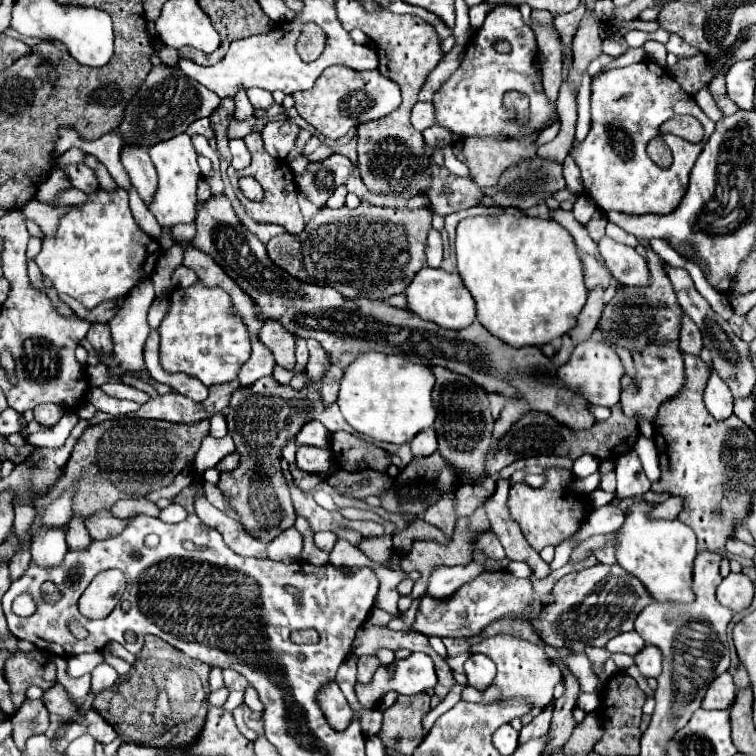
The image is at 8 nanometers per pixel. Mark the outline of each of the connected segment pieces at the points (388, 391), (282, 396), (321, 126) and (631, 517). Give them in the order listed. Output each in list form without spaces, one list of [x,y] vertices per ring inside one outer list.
[[[379,352],[361,354],[343,374],[337,404],[343,418],[359,434],[379,442],[403,444],[435,422],[435,406],[431,400],[435,378],[423,364],[407,362],[399,356]]]
[[[307,340],[309,344],[309,364],[307,364],[307,378],[309,384],[301,390],[291,386],[277,384],[273,376],[265,376],[251,384],[249,388],[237,388],[231,396],[229,408],[225,408],[225,418],[229,426],[229,436],[235,442],[235,452],[241,456],[239,466],[231,472],[221,472],[219,490],[231,502],[231,506],[241,514],[241,522],[249,534],[271,542],[277,534],[291,528],[293,518],[293,504],[287,490],[287,482],[281,472],[281,450],[283,446],[293,440],[299,430],[317,418],[325,410],[321,400],[321,378],[329,370],[329,356],[317,340]]]
[[[333,66],[319,76],[317,84],[305,92],[295,92],[295,108],[317,132],[329,140],[339,140],[353,126],[391,114],[401,104],[401,92],[395,82],[385,78],[379,70],[353,72],[353,68]]]
[[[637,500],[625,514],[623,526],[617,530],[615,558],[617,564],[637,576],[657,600],[691,602],[691,568],[697,556],[697,536],[681,520],[655,520],[651,516],[655,504]]]

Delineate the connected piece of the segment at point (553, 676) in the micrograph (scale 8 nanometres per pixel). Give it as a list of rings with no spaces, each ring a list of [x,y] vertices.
[[[499,634],[499,636],[485,638],[483,642],[475,644],[471,652],[481,652],[497,664],[497,674],[491,684],[491,686],[499,688],[499,692],[501,692],[501,698],[497,702],[511,700],[513,696],[521,696],[525,700],[533,700],[535,710],[541,710],[551,702],[553,688],[561,680],[561,670],[545,656],[541,646],[535,646],[535,644],[515,638],[515,636]]]

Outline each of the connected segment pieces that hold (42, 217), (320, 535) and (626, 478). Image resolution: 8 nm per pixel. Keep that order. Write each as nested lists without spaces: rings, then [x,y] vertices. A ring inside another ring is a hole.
[[[31,200],[27,204],[27,208],[23,208],[25,216],[33,222],[37,222],[41,226],[41,230],[45,232],[45,236],[53,236],[53,232],[57,232],[57,224],[61,220],[61,216],[65,212],[69,212],[73,206],[49,206],[49,204],[41,204],[37,200]]]
[[[315,532],[315,546],[317,548],[321,548],[321,550],[325,550],[325,552],[331,552],[331,548],[333,548],[333,544],[335,544],[335,540],[337,540],[337,536],[333,534],[333,532]]]
[[[635,450],[627,452],[625,456],[619,456],[615,462],[617,468],[617,496],[619,498],[635,498],[645,494],[651,488],[649,478],[643,472],[641,460]]]

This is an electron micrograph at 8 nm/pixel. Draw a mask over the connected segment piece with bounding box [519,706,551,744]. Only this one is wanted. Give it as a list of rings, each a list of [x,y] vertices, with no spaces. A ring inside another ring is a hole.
[[[551,706],[545,708],[543,712],[539,712],[527,726],[521,728],[521,732],[519,732],[519,744],[525,744],[529,740],[535,740],[535,738],[547,734],[549,722],[551,722]]]

